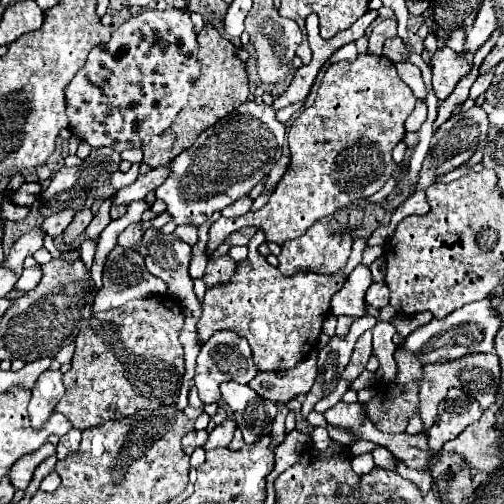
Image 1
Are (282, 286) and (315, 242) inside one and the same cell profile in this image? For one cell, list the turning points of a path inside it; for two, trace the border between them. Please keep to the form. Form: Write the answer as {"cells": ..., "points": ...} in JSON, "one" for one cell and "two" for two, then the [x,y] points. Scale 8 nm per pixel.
{"cells":"two","points":[[278,266],[279,271],[286,276],[291,276],[301,271],[310,271],[318,274],[336,274],[348,262],[354,240]]}

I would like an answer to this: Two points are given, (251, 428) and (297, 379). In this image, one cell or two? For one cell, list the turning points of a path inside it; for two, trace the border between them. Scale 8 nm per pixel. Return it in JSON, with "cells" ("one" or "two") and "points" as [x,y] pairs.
{"cells":"two","points":[[249,384],[249,387],[257,395],[277,404]]}

